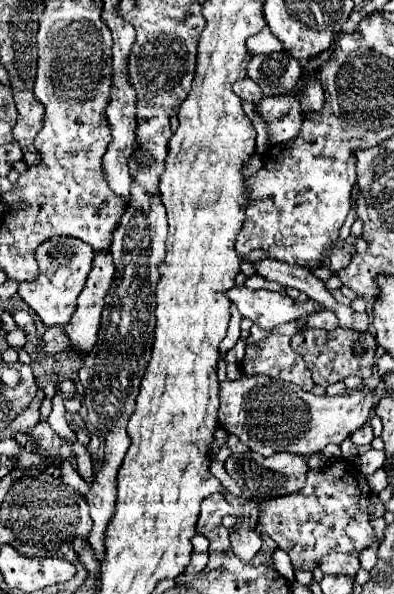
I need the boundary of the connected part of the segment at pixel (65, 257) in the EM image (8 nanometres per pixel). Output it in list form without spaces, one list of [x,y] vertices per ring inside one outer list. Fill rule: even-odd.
[[[54,236],[54,240],[46,240],[36,248],[36,260],[40,266],[36,280],[20,284],[18,294],[40,316],[46,328],[54,324],[66,324],[74,314],[78,292],[82,292],[86,284],[86,276],[94,260],[94,250],[90,244],[74,240],[72,236]]]

